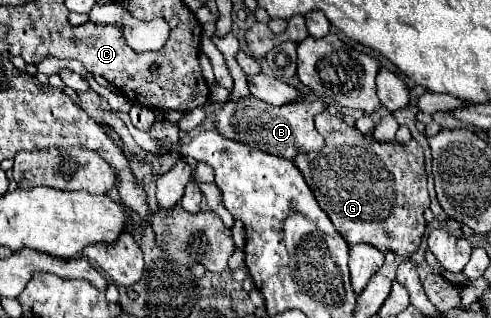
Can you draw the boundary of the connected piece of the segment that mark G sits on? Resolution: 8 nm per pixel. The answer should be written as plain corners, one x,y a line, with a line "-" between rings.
325,113
315,117
315,125
325,139
325,147
321,151
299,153
293,157
293,163
305,177
319,207
329,215
335,229
343,235
343,239
349,245
371,243
381,253
393,251
395,255
407,259
411,253
419,249
427,227
423,219
423,211
429,207
429,193
427,193
427,173
423,167
421,145
415,139
411,139
405,145
397,141
393,143
367,141
363,133
359,133
355,127
349,127
339,117
325,115

